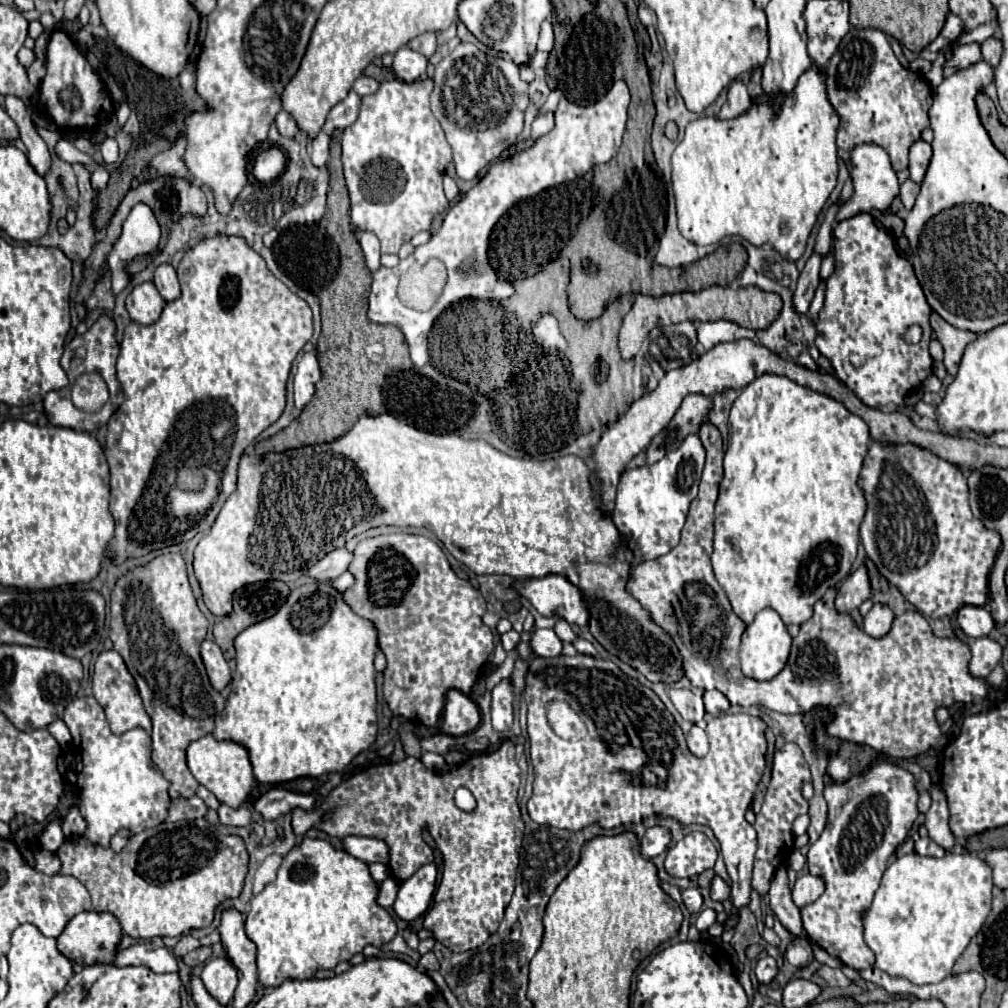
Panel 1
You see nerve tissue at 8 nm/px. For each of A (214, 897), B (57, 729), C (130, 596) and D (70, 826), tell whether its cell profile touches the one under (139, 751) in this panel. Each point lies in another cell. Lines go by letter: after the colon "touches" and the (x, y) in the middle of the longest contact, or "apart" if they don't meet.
A: touches (95, 843)
B: touches (68, 730)
C: touches (158, 767)
D: touches (84, 819)

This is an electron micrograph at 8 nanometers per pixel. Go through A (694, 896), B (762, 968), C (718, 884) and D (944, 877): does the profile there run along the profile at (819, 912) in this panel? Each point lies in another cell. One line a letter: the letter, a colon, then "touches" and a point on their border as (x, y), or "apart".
A: apart
B: apart
C: apart
D: touches (863, 916)

